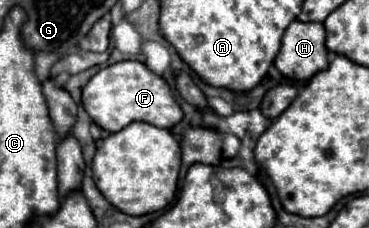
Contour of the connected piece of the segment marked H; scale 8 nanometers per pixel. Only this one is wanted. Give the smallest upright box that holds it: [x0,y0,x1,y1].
[275,19,329,81]

